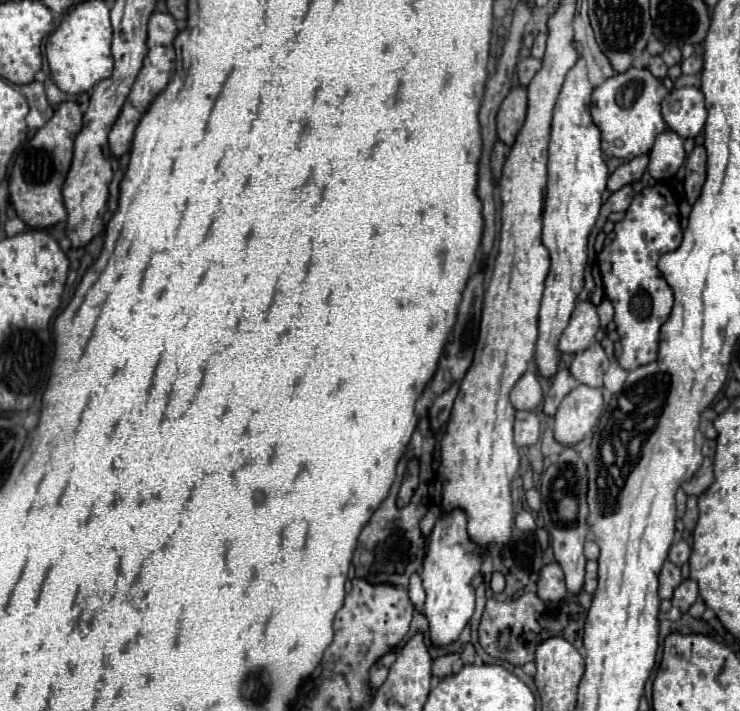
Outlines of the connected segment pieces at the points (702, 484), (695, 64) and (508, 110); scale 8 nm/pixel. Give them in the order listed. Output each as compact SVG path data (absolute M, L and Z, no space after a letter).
M704 458L700 470L694 474L694 478L690 482L684 482L682 484L682 490L688 494L688 496L700 496L704 494L710 484L714 482L714 474L712 474L712 460L710 458Z
M692 54L682 62L682 74L698 74L702 70L702 56Z
M522 86L514 88L502 102L500 112L498 112L498 138L512 146L516 140L518 130L524 124L526 118L526 106L528 106L528 96Z

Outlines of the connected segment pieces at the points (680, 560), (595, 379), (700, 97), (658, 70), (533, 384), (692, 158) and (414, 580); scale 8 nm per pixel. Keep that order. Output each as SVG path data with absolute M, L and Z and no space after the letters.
M684 540L672 544L668 558L670 558L676 566L684 566L684 564L688 562L688 558L690 558L690 546L688 546Z
M596 342L588 350L576 354L570 364L570 374L580 384L586 384L592 388L602 386L602 378L604 378L606 370L608 370L608 356L602 350L602 346Z
M676 88L662 100L662 118L680 138L696 138L706 124L704 94L694 88Z
M652 56L648 60L648 70L654 74L654 78L658 80L664 80L666 78L666 72L668 72L668 66L664 64L664 60L660 56Z
M526 372L514 386L512 404L516 410L534 410L542 402L542 386L534 372Z
M696 146L694 152L686 158L686 178L684 190L688 204L694 204L702 192L706 180L706 150L704 146Z
M412 574L410 584L408 584L408 596L418 610L422 610L422 604L424 604L424 588L422 588L420 580L422 580L420 574Z

